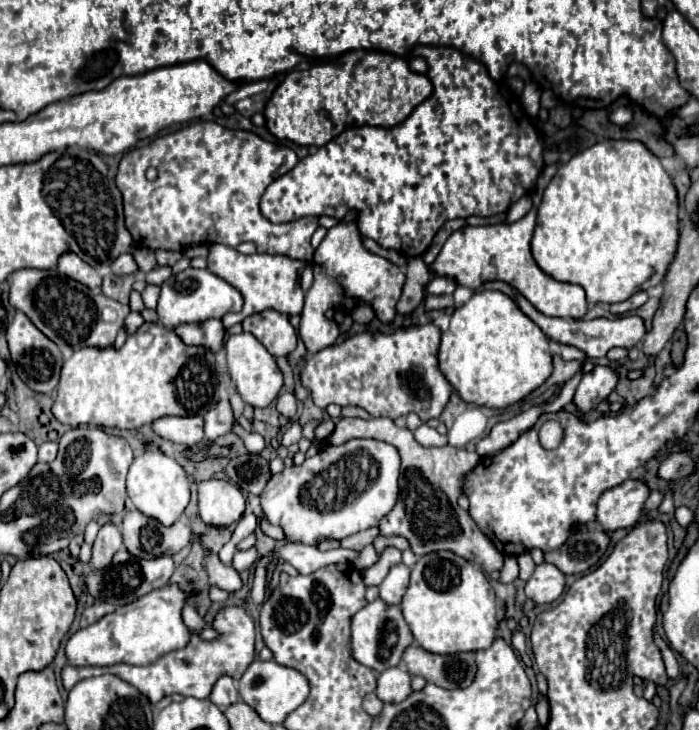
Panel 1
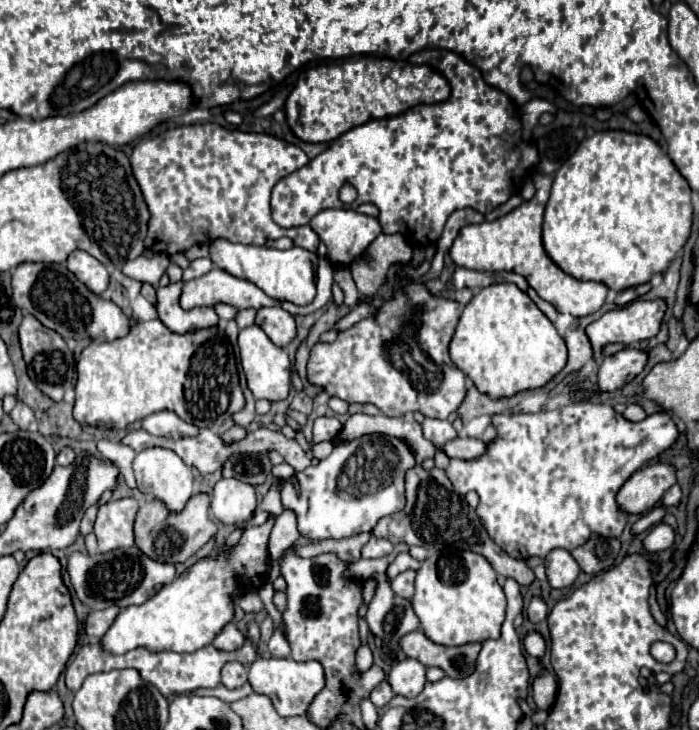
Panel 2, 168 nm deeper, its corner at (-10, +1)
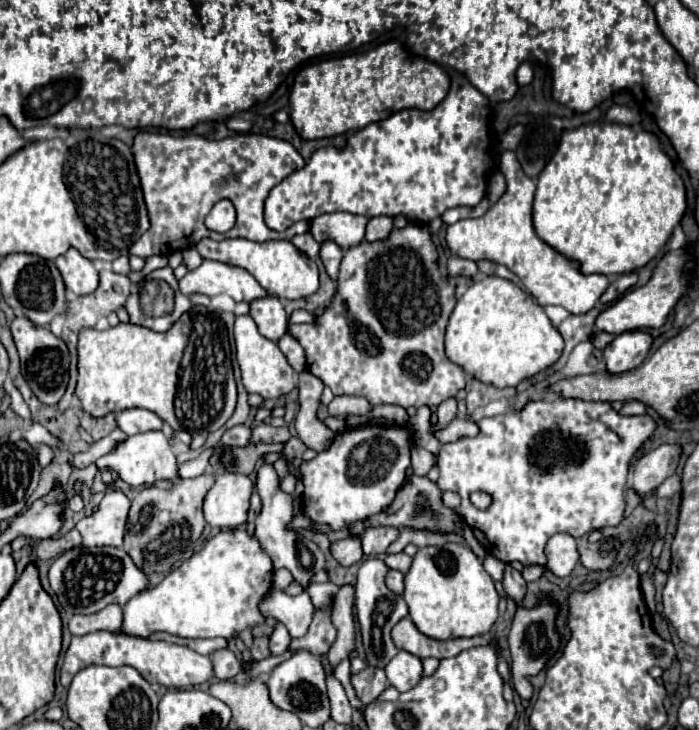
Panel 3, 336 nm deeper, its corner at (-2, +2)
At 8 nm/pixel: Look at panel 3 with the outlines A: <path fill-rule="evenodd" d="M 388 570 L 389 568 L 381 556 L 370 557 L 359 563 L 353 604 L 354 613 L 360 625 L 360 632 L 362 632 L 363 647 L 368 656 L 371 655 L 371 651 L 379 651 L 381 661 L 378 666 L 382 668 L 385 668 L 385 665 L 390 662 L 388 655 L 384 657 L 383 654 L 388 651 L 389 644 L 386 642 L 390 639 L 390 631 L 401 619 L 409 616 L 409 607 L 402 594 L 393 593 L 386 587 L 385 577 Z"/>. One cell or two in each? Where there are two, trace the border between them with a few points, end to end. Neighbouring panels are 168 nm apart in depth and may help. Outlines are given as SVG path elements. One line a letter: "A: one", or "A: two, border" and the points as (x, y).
A: one

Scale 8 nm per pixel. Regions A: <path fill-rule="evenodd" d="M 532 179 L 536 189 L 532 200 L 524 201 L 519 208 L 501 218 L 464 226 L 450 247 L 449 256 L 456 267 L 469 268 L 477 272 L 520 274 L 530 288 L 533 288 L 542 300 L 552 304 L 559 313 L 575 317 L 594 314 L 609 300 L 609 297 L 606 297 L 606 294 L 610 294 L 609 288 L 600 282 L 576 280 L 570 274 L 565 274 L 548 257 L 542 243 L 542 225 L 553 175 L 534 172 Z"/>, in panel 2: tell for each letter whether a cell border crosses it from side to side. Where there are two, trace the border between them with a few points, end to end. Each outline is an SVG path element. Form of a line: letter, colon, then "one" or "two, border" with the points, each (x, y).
A: one

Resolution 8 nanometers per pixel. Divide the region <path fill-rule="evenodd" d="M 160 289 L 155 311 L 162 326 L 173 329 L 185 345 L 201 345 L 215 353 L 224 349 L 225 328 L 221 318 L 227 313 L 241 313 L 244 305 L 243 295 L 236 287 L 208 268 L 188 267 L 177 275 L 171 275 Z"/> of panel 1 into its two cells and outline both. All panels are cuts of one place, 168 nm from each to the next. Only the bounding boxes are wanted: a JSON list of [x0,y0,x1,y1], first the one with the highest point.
[[155,267,244,330],[173,319,225,353]]

